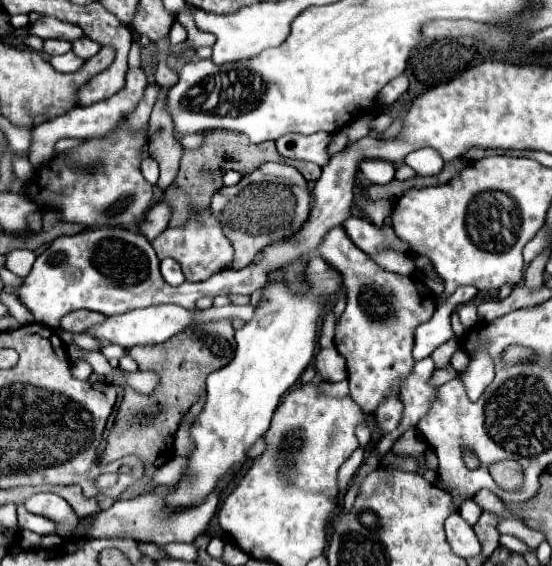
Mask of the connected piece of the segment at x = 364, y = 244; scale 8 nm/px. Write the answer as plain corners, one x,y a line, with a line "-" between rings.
350,217
342,225
344,225
348,237
356,243
356,247
360,247
370,257
384,249
396,249
400,253
410,253
408,243
402,243
402,239
396,237
396,233
392,231
390,225
376,227
370,221
360,219
360,217

